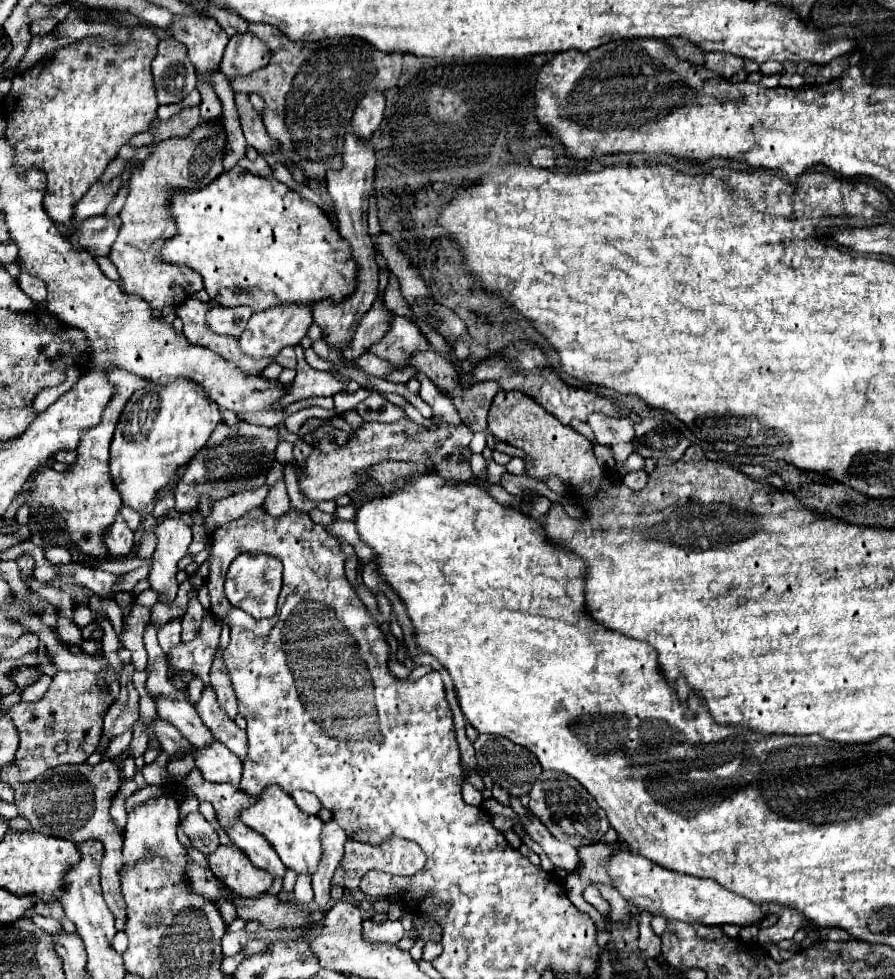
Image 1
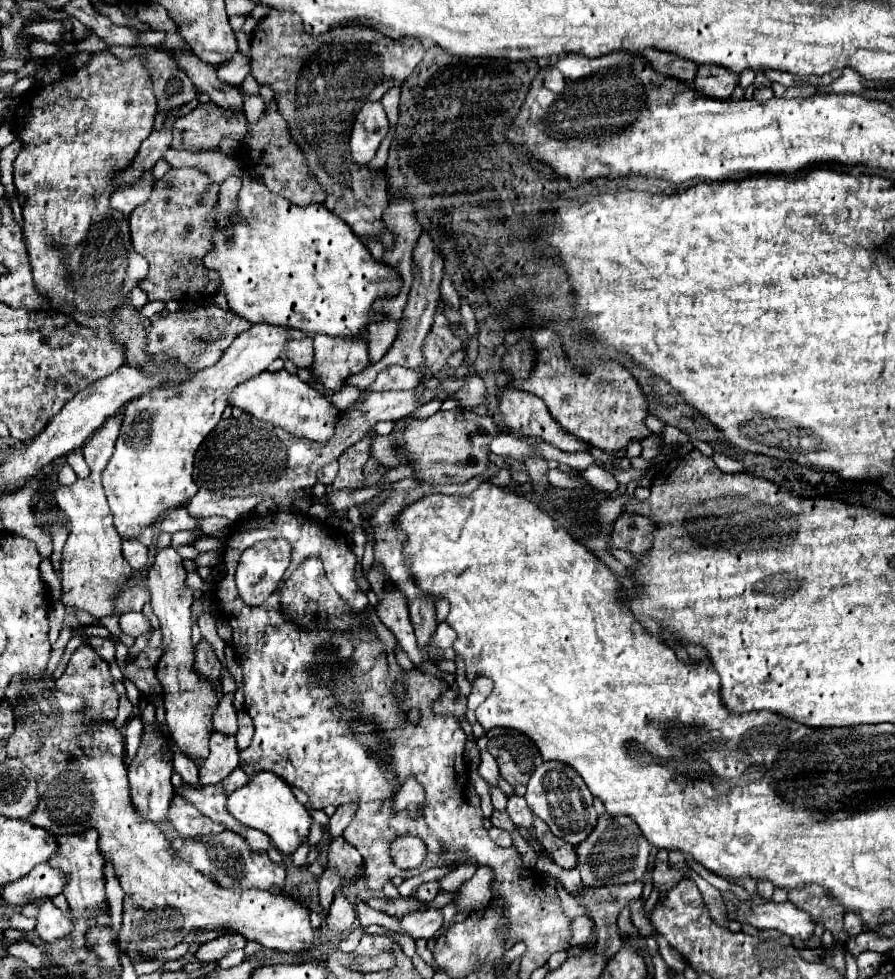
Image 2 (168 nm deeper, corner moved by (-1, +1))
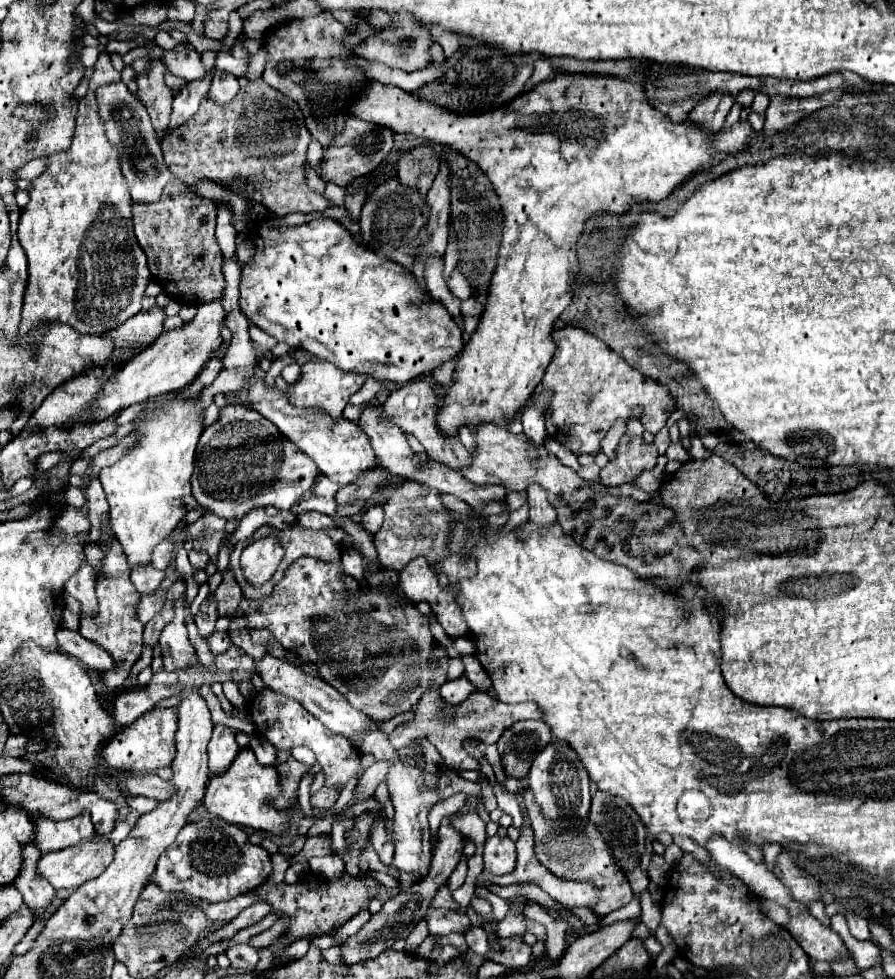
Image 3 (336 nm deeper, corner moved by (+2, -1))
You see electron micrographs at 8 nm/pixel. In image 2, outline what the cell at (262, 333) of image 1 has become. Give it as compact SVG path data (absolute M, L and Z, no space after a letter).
M253 324L225 350L217 364L199 370L185 382L157 386L127 404L115 454L103 470L103 488L123 540L137 538L143 528L159 522L165 512L185 506L195 496L197 486L191 476L195 452L219 424L229 404L229 390L265 372L283 354L283 346L291 340L289 332L281 326Z

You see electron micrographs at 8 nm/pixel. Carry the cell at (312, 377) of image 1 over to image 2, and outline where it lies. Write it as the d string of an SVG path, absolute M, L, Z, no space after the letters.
M421 234L417 246L415 246L415 262L417 262L417 278L413 280L411 292L409 292L409 300L399 324L399 338L393 342L393 346L389 348L389 352L375 364L371 364L369 368L365 368L361 374L349 378L347 382L353 386L359 386L361 390L369 388L369 384L377 378L377 374L381 370L385 370L387 366L405 366L405 368L421 368L425 364L425 358L421 354L421 346L423 340L427 338L431 324L433 324L433 314L439 306L439 284L443 278L443 266L441 266L441 254L437 254L437 250L433 250L433 238L429 238L429 234Z

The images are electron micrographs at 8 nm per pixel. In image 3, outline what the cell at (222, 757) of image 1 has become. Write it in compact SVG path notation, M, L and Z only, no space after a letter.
M216 726L210 746L208 746L208 756L210 756L210 774L222 774L230 768L234 758L238 756L240 746L234 740L234 730L228 726Z

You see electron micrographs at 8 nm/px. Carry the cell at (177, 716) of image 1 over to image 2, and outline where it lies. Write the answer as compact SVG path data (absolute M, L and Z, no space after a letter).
M131 660L125 662L125 668L123 668L123 676L127 680L131 680L139 690L151 690L151 692L159 692L157 698L151 698L155 702L155 706L163 704L163 694L161 694L161 686L157 684L157 678L153 674L153 668L139 668L135 666Z

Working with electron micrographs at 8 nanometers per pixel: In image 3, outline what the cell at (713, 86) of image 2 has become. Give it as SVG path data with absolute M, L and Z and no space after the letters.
M712 92L706 98L696 102L688 118L696 124L702 124L704 128L710 128L712 132L718 132L732 104L734 104L734 96L730 96L728 92Z

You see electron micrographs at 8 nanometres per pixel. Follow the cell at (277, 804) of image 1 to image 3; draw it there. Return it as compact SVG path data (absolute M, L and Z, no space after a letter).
M250 748L240 750L232 766L222 772L222 776L212 776L206 786L204 806L208 812L224 818L230 824L246 826L252 830L262 830L272 836L282 836L292 828L292 812L288 808L274 808L274 800L280 796L278 772L272 766L262 766L256 762L256 756Z

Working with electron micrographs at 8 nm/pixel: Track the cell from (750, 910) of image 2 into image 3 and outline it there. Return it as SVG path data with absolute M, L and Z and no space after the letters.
M790 914L786 930L800 944L800 948L810 956L810 960L838 960L848 954L844 942L828 926L820 924L812 914Z

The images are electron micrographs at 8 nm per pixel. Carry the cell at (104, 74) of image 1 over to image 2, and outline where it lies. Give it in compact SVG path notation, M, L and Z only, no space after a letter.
M103 52L103 58L93 54L85 70L73 72L71 78L53 84L49 96L41 94L33 98L31 106L27 100L17 110L15 132L23 140L23 150L13 162L13 178L23 210L23 240L37 292L55 306L71 306L89 318L105 316L105 310L113 310L117 302L129 302L131 290L139 286L141 278L149 272L145 258L133 250L127 216L109 206L113 194L113 190L109 190L109 178L129 166L141 142L151 134L155 114L157 102L143 60L131 58L121 62L109 52Z

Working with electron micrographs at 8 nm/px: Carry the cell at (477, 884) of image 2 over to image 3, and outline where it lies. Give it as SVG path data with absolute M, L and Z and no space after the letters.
M508 836L488 838L484 846L484 872L502 876L514 872L514 866L516 866L514 842Z

